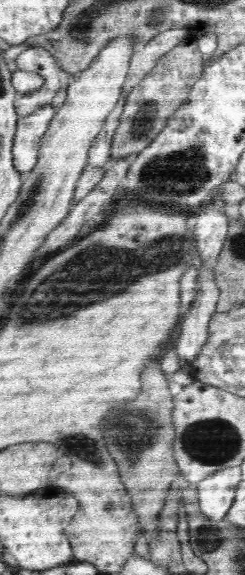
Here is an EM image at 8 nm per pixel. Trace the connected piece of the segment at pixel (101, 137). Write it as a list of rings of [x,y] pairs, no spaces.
[[[121,97],[115,108],[110,112],[110,115],[106,118],[100,133],[98,133],[92,147],[89,149],[88,166],[107,169],[108,165],[112,162],[110,157],[111,143],[114,132],[121,120],[124,103],[126,103],[126,97]]]

